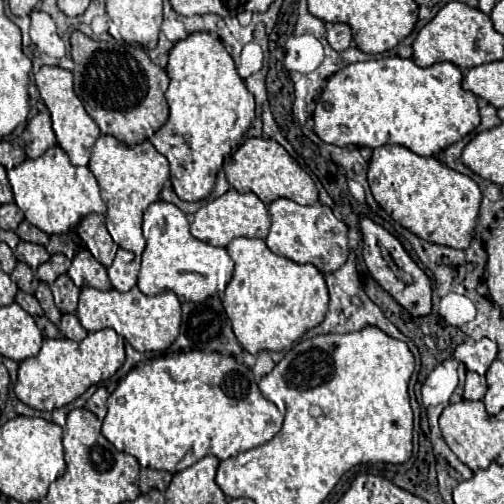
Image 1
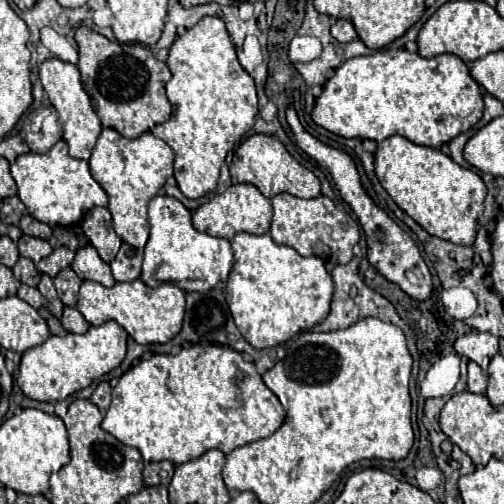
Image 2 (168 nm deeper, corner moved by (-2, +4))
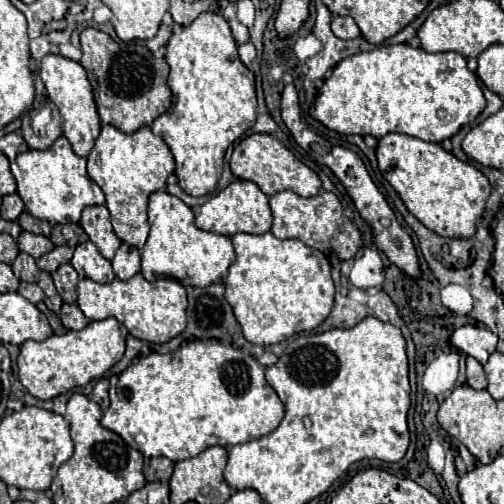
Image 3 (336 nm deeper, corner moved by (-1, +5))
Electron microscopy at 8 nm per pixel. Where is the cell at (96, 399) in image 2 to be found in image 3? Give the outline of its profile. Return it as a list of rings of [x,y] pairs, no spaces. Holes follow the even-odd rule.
[[[101,378],[101,380],[93,386],[93,394],[91,394],[91,398],[93,398],[103,410],[107,410],[107,406],[110,404],[109,394],[107,394],[109,388],[110,382],[107,378]]]

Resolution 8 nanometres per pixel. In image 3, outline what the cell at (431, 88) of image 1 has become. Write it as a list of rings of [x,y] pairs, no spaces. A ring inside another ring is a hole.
[[[383,44],[369,52],[359,52],[345,58],[333,68],[333,74],[325,80],[311,116],[319,120],[329,130],[339,134],[361,134],[381,138],[389,132],[409,134],[427,142],[443,142],[459,132],[461,126],[471,124],[487,106],[483,90],[479,88],[475,72],[467,68],[467,62],[457,52],[429,54],[423,48],[413,48],[409,44]]]

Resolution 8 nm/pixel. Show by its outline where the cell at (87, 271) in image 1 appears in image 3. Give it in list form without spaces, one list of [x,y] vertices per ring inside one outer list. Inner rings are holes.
[[[83,242],[75,248],[75,254],[71,258],[73,268],[79,272],[79,278],[91,278],[99,284],[107,284],[115,278],[111,262],[105,260],[93,242]]]

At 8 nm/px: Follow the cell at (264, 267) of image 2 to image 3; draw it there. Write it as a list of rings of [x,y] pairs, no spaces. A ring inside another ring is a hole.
[[[271,232],[261,236],[235,234],[231,240],[237,252],[237,260],[229,266],[229,274],[224,278],[225,298],[235,312],[245,340],[257,346],[271,346],[287,340],[293,334],[317,328],[329,316],[335,288],[331,280],[331,264],[323,252],[315,248],[311,250],[299,240],[279,240]]]

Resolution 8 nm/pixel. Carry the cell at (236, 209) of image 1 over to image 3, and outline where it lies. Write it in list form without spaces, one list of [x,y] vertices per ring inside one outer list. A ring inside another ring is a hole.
[[[233,180],[223,192],[211,196],[201,206],[199,216],[195,218],[195,224],[201,230],[215,232],[215,234],[225,234],[225,236],[233,236],[233,234],[239,234],[239,232],[265,234],[265,232],[271,230],[271,224],[273,224],[269,198],[259,190],[259,186],[255,182]]]

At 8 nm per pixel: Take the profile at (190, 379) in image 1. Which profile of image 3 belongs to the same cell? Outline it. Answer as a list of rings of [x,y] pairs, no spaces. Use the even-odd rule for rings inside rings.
[[[189,339],[181,344],[177,350],[167,352],[167,354],[157,354],[151,352],[149,356],[139,358],[135,364],[131,364],[127,370],[123,370],[119,374],[115,392],[111,392],[111,404],[107,408],[107,412],[101,418],[101,424],[113,432],[117,432],[131,448],[137,448],[145,458],[153,458],[153,456],[167,456],[173,462],[185,460],[185,458],[193,458],[197,454],[201,454],[205,448],[209,446],[229,446],[229,444],[241,444],[241,442],[249,442],[261,436],[267,436],[269,432],[273,432],[283,420],[283,402],[279,400],[279,396],[275,394],[275,390],[267,384],[265,380],[265,368],[249,354],[243,354],[237,346],[223,343],[217,339]]]

